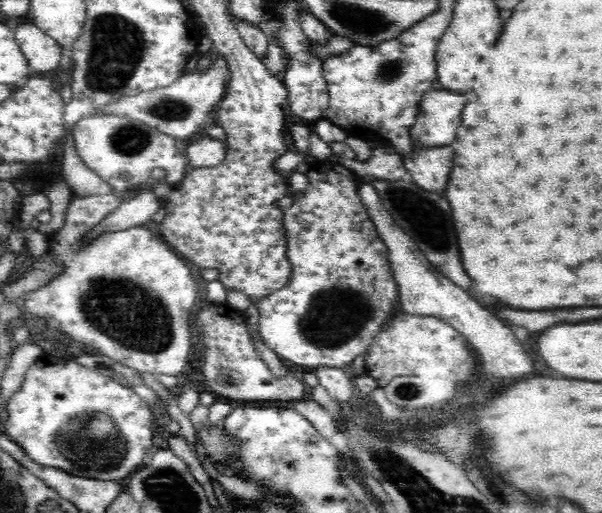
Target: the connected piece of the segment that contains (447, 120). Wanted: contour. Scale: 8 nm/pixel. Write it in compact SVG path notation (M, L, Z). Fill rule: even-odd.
M438 88L426 92L420 101L419 115L411 130L415 147L452 144L456 128L462 124L462 110L468 102L466 96Z

